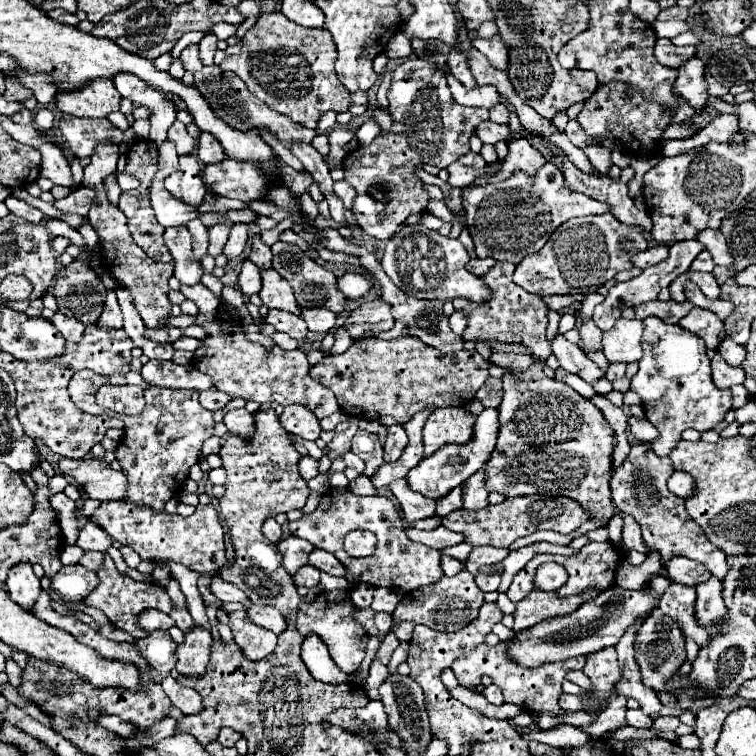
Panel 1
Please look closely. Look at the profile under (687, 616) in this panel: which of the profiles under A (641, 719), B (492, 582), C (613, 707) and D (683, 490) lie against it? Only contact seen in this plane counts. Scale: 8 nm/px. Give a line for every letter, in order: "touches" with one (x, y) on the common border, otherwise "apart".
A: apart
B: apart
C: apart
D: apart

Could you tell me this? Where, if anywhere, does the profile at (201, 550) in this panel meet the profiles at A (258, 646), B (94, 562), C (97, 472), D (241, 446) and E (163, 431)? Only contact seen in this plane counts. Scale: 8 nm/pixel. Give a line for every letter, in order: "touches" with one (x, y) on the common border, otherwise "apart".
A: apart
B: apart
C: touches (111, 499)
D: touches (221, 514)
E: touches (143, 506)

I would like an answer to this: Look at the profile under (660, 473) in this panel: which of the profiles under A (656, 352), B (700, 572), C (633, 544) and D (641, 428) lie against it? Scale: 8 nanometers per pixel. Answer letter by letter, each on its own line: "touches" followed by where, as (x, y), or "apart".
A: touches (655, 452)
B: touches (693, 560)
C: touches (640, 528)
D: touches (642, 442)

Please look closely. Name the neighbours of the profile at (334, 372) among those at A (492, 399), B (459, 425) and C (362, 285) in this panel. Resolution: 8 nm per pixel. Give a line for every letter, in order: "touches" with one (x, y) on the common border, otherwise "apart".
A: touches (481, 386)
B: touches (449, 407)
C: apart

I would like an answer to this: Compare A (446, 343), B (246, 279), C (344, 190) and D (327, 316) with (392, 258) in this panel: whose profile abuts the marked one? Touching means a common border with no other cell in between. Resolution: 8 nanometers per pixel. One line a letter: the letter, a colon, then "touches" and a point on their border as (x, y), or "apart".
A: touches (411, 295)
B: apart
C: apart
D: apart

